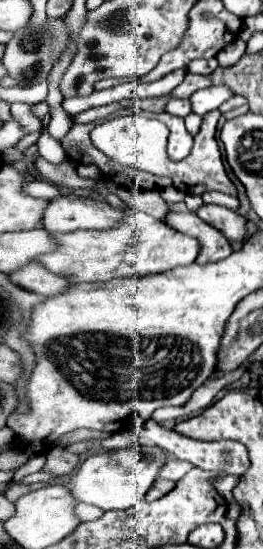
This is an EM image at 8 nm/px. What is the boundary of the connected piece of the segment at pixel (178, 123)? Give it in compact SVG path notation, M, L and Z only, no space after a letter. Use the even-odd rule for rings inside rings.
M160 114L160 122L164 122L170 128L168 138L168 156L172 160L182 160L192 150L192 134L184 126L184 118L172 116L172 114Z

